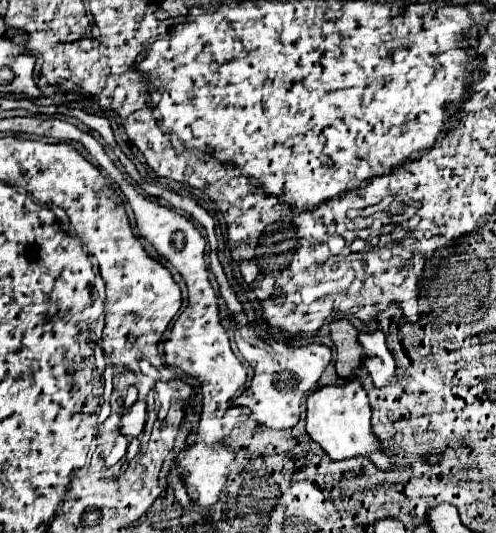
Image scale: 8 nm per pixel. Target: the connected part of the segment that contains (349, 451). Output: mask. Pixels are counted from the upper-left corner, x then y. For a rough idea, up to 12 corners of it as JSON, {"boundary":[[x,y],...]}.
{"boundary":[[359,380],[307,398],[307,434],[333,458],[391,470]]}

